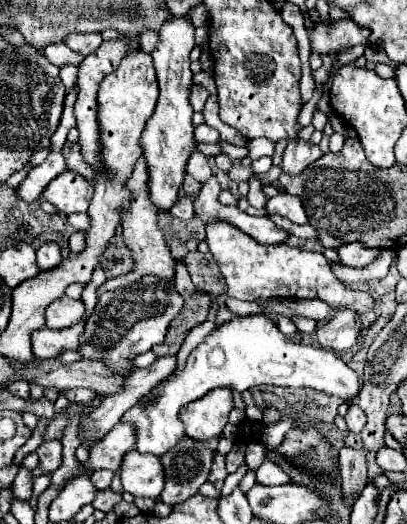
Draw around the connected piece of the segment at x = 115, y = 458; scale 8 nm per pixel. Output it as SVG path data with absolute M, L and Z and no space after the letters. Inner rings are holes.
M117 423L113 431L109 431L101 441L97 441L89 449L89 459L81 465L81 475L83 473L95 473L99 469L109 469L117 471L121 467L121 459L125 451L135 449L135 429L125 423Z

